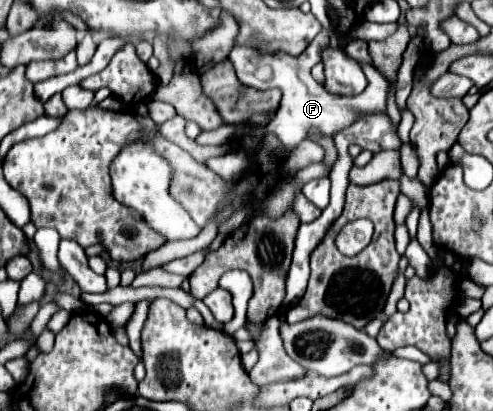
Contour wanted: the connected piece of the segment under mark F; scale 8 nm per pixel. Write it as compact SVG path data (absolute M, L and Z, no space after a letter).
M322 29L316 35L316 39L306 47L306 51L302 55L298 55L298 57L290 57L286 53L260 55L256 49L252 49L248 45L236 45L228 55L228 59L234 65L236 77L244 85L254 87L254 89L278 87L282 91L278 115L272 117L272 121L270 121L270 125L266 129L270 133L274 133L286 145L286 149L296 147L300 141L304 141L310 135L310 131L318 131L324 137L334 137L342 129L354 125L364 115L386 113L386 99L390 95L390 83L370 64L360 64L367 77L368 87L356 97L340 97L340 95L326 93L326 89L318 81L314 81L314 77L310 75L310 69L316 63L320 63L322 51L328 45L328 39L330 39L328 31Z

